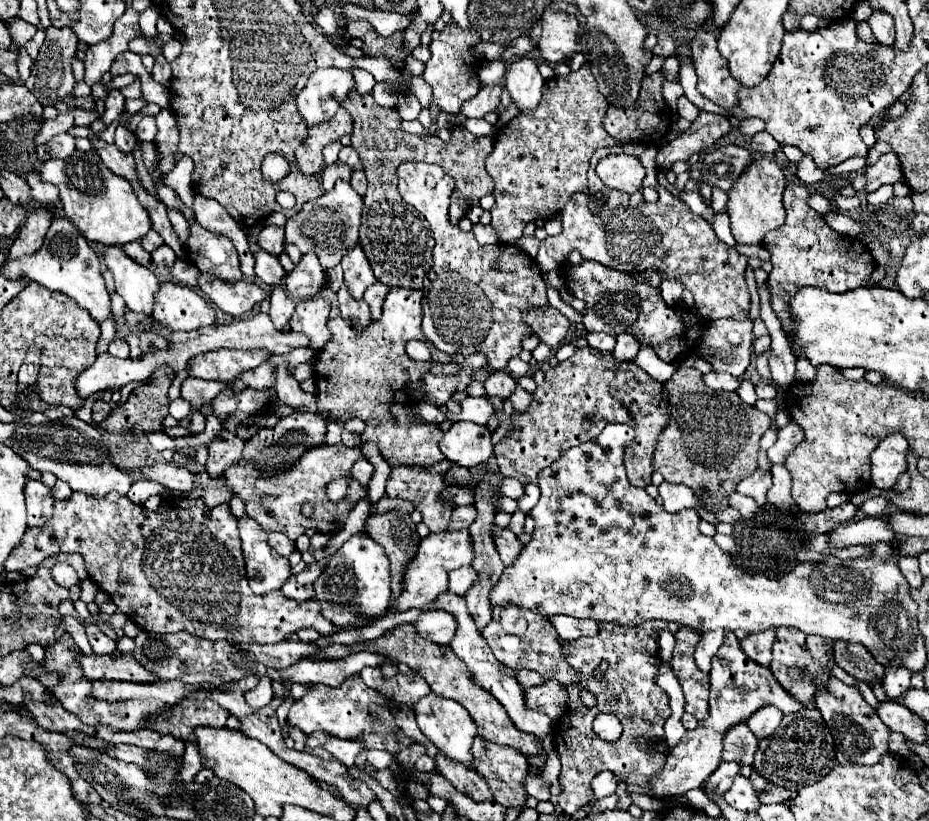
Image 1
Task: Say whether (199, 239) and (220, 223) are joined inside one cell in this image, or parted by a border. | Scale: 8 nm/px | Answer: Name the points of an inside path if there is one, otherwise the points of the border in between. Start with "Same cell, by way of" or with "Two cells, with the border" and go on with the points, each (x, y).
Two cells, with the border (194, 219), (198, 220), (200, 226), (208, 227), (208, 230), (224, 235), (233, 242), (239, 254), (243, 277)

